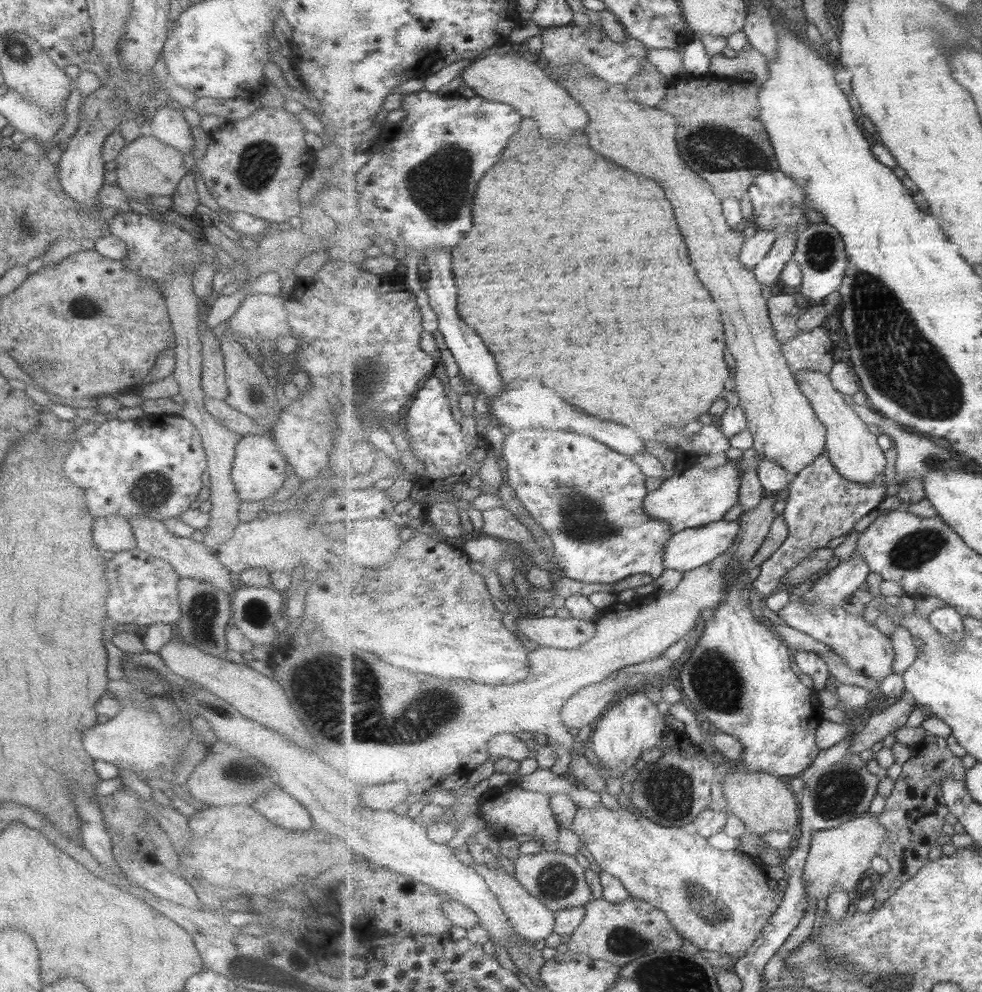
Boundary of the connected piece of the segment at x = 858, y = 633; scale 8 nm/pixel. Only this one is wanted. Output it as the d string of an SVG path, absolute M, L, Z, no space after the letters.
M792 598L790 604L785 606L781 610L781 613L777 613L777 616L783 619L783 622L788 626L815 638L817 641L823 642L832 650L835 650L843 659L847 660L848 666L860 676L867 676L881 683L887 676L894 674L893 664L895 664L895 659L897 659L898 655L894 648L894 640L892 640L893 634L883 634L877 626L869 624L863 616L851 616L851 614L843 608L843 604L839 606L819 606L812 604L811 601L803 601L801 598Z

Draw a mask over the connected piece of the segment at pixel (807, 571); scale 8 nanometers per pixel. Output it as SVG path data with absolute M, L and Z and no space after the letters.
M825 547L816 550L805 561L799 563L795 569L787 572L781 581L781 589L797 586L805 582L811 574L825 574L829 572L836 563L833 549Z

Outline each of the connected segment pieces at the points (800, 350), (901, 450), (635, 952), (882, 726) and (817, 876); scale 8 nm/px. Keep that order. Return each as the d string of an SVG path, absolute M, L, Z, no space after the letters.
M815 327L811 331L793 337L789 343L783 345L783 353L794 373L815 370L831 374L836 364L836 360L833 360L834 351L835 347L829 332L822 327Z
M873 416L873 418L867 418L867 420L869 420L871 426L879 422L879 433L884 432L892 440L897 452L895 468L897 472L896 482L899 487L905 480L909 480L909 477L924 477L927 473L935 471L953 472L965 468L965 458L961 458L961 454L950 445L946 445L927 435L913 433L913 430L908 430L908 428L904 428L897 421L886 417L879 420L877 416Z
M633 896L623 903L611 903L605 899L592 900L585 906L587 914L581 926L570 935L568 950L587 954L591 959L606 960L625 966L645 954L680 950L683 935L677 931L666 912L649 902Z
M910 698L899 700L886 709L871 715L865 728L854 738L853 753L865 755L871 748L884 739L895 730L903 728L913 712L914 703Z
M865 812L861 818L855 818L837 828L813 833L812 850L809 852L805 867L806 890L809 906L817 904L823 898L828 899L836 887L852 895L857 882L865 877L865 872L872 868L872 860L879 854L879 847L887 842L887 828L881 824L879 816L873 817Z

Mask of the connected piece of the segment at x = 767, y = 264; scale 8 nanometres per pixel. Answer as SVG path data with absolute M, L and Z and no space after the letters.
M787 231L785 235L781 235L777 239L777 242L775 242L775 245L773 245L771 251L769 251L769 254L753 270L761 286L766 285L773 288L779 278L782 280L781 274L783 270L794 258L798 246L798 237L795 231Z

